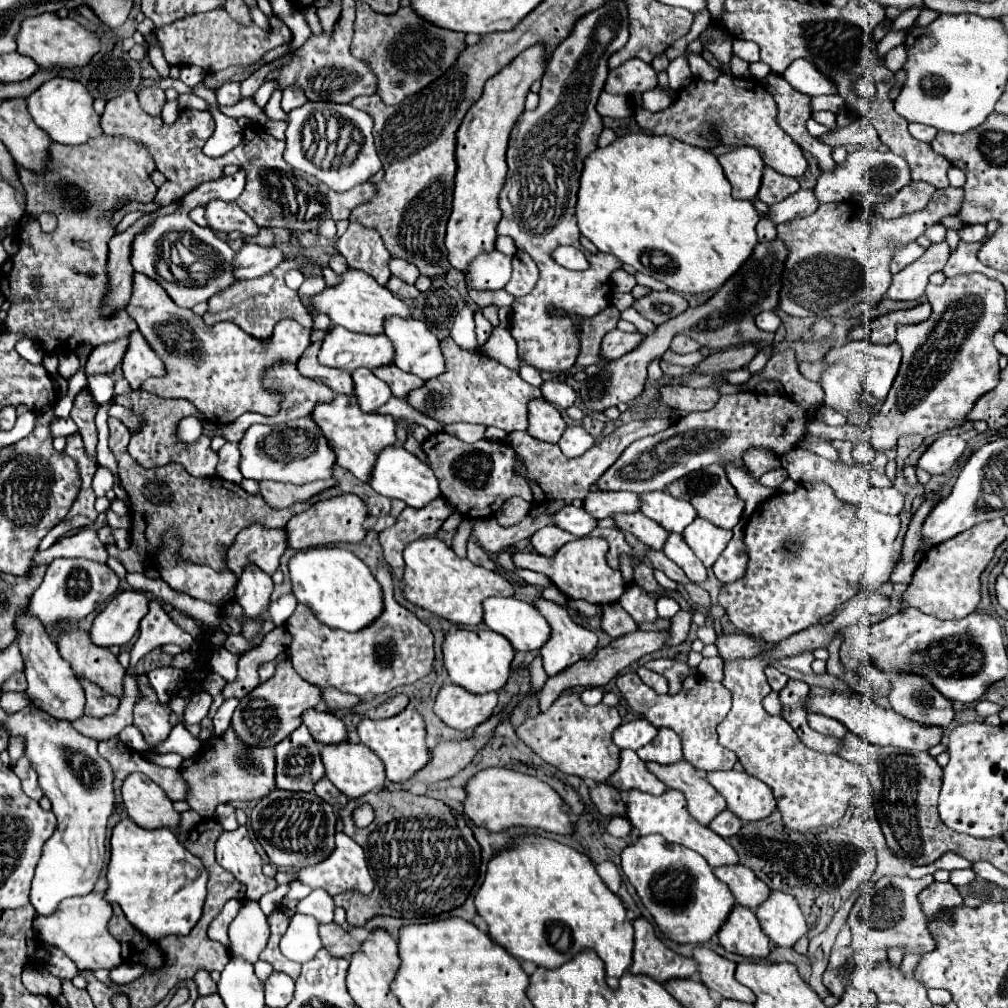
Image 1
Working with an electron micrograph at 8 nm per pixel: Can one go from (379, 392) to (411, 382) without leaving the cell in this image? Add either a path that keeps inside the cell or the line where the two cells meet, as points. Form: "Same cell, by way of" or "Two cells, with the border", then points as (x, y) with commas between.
Two cells, with the border (373, 372), (379, 379), (382, 379), (382, 382), (385, 382), (387, 385), (389, 385), (392, 396)

